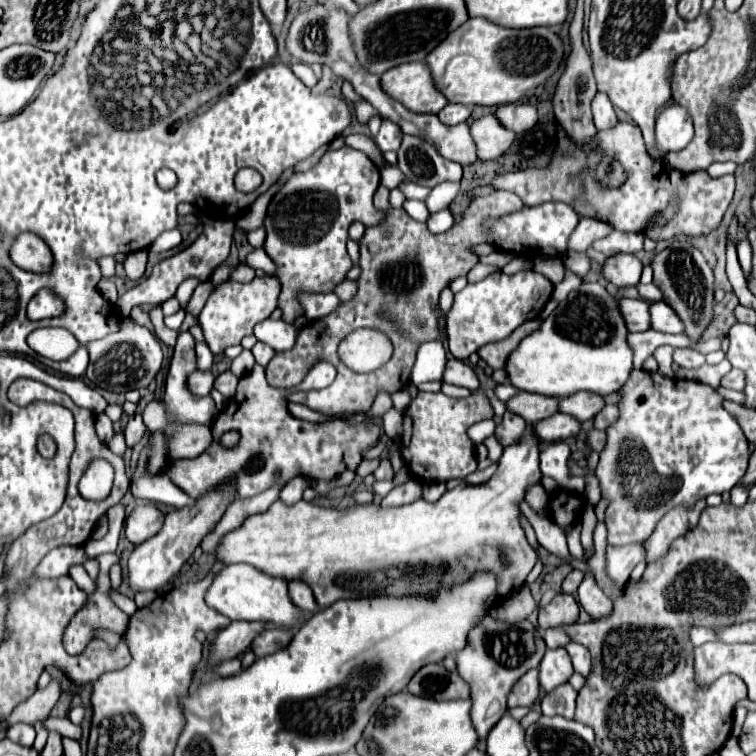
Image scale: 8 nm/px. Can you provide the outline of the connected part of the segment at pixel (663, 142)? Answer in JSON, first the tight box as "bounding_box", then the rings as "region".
{"bounding_box":[648,104,694,160],"region":[[[678,104],[668,106],[656,120],[656,144],[648,148],[648,154],[652,160],[664,160],[662,154],[682,150],[692,136],[694,128],[688,112]]]}

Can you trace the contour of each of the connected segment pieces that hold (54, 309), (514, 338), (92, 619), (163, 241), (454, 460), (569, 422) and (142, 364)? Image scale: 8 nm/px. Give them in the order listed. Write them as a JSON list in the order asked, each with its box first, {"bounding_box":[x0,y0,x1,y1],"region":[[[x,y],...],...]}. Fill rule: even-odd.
[{"bounding_box":[26,288,64,320],"region":[[[42,288],[28,304],[26,314],[28,320],[44,320],[44,318],[56,318],[64,312],[64,302],[60,296],[54,294],[54,290]]]},{"bounding_box":[478,318,542,370],"region":[[[540,318],[530,320],[530,322],[524,322],[524,324],[522,324],[516,332],[512,332],[512,336],[508,336],[506,340],[492,342],[492,344],[488,344],[488,346],[482,346],[482,348],[478,350],[480,358],[486,360],[488,366],[492,366],[494,370],[504,368],[504,364],[506,364],[506,360],[508,360],[508,356],[510,356],[510,350],[516,350],[518,344],[520,344],[520,340],[522,340],[524,336],[532,334],[536,328],[540,328],[540,324],[542,324]]]},{"bounding_box":[64,554,128,654],"region":[[[102,554],[102,562],[100,562],[100,574],[96,578],[96,592],[88,594],[88,602],[84,604],[84,608],[80,608],[76,612],[76,616],[72,618],[72,622],[68,622],[68,626],[64,628],[64,650],[68,654],[80,654],[86,644],[92,640],[92,628],[94,626],[102,626],[102,628],[108,628],[112,632],[118,632],[118,634],[124,634],[124,630],[128,628],[128,616],[112,602],[110,598],[110,578],[108,578],[108,570],[112,564],[118,562],[118,556],[116,554]]]},{"bounding_box":[150,230,182,254],"region":[[[168,230],[168,232],[160,234],[160,238],[156,238],[156,242],[150,246],[150,250],[156,252],[156,254],[160,254],[160,252],[166,252],[170,248],[176,248],[180,242],[182,242],[180,232],[178,230]]]},{"bounding_box":[400,392,494,484],"region":[[[418,392],[404,412],[404,430],[400,438],[400,454],[408,470],[420,484],[466,478],[476,470],[476,450],[468,436],[468,428],[492,416],[494,414],[484,392],[472,392],[468,398],[452,398],[442,392]]]},{"bounding_box":[536,414,582,442],"region":[[[554,414],[536,424],[536,436],[546,442],[566,440],[570,436],[578,436],[582,432],[582,424],[570,414]]]},{"bounding_box":[88,318,162,392],"region":[[[124,318],[122,326],[116,334],[110,334],[102,340],[94,340],[88,344],[90,364],[88,364],[88,380],[110,392],[128,392],[134,388],[146,388],[162,366],[162,346],[160,340],[144,326]]]}]

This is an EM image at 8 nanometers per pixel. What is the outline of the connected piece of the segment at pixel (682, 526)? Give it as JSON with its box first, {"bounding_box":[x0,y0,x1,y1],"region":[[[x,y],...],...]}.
{"bounding_box":[644,500,706,564],"region":[[[700,500],[694,508],[674,508],[670,510],[656,526],[656,530],[652,532],[652,536],[646,540],[644,550],[646,550],[646,564],[648,562],[656,562],[660,560],[668,550],[670,544],[680,538],[682,534],[686,534],[688,530],[692,530],[698,520],[702,510],[706,508],[706,500]]]}

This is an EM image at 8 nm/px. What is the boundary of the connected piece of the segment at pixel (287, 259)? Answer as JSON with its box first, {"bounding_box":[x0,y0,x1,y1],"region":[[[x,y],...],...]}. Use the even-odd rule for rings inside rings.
{"bounding_box":[264,146,382,322],"region":[[[344,146],[326,152],[310,170],[296,172],[272,196],[264,218],[264,250],[278,266],[276,276],[282,284],[278,306],[282,308],[282,320],[292,322],[302,314],[294,298],[298,290],[332,292],[334,286],[344,280],[346,272],[352,268],[352,260],[346,252],[350,222],[362,220],[364,226],[372,226],[382,220],[382,214],[372,204],[378,186],[380,170],[376,164],[364,152]]]}

